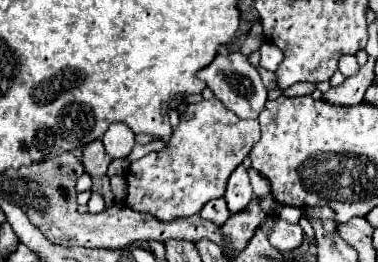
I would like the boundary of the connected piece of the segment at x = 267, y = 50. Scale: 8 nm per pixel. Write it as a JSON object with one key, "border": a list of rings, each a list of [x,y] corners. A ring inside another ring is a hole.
{"border":[[[265,42],[261,48],[261,66],[265,68],[265,70],[271,70],[271,72],[275,72],[277,68],[279,68],[279,62],[283,60],[283,52],[275,46],[275,44],[271,44],[271,42]]]}

